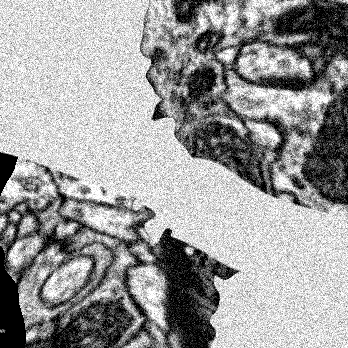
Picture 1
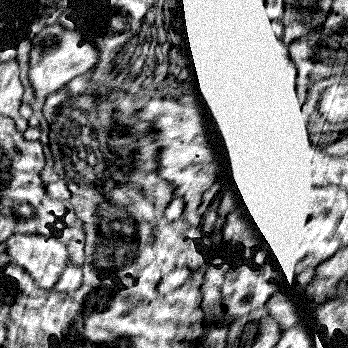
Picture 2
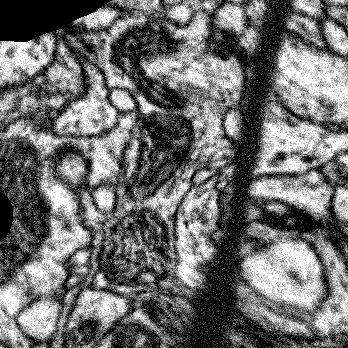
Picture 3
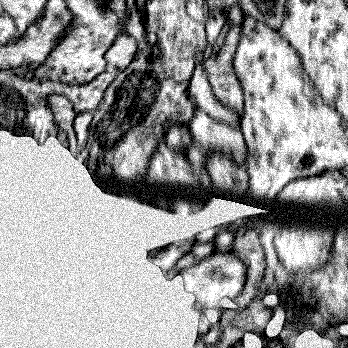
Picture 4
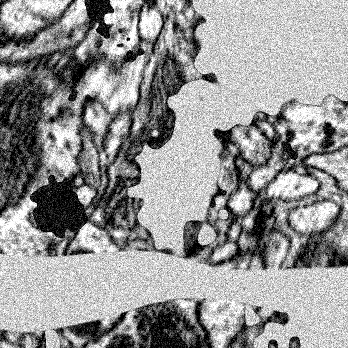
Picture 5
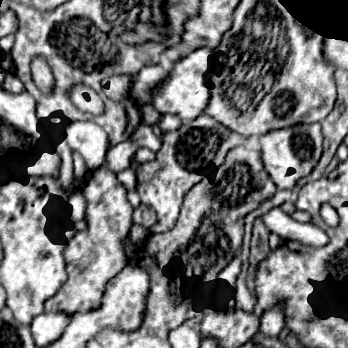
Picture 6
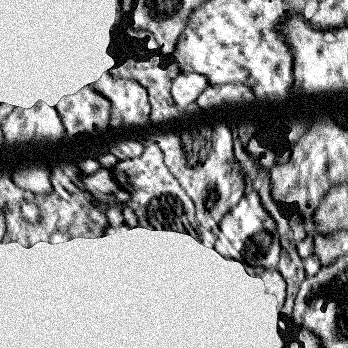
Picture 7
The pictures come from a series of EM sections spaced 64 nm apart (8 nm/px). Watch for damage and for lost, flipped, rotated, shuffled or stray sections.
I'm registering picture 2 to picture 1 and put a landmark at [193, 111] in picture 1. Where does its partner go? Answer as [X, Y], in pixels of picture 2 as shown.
[133, 213]

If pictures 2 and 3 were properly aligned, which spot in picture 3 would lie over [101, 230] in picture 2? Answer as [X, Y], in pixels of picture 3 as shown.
[150, 151]

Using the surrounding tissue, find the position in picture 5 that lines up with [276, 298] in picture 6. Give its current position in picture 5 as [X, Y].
[64, 113]

